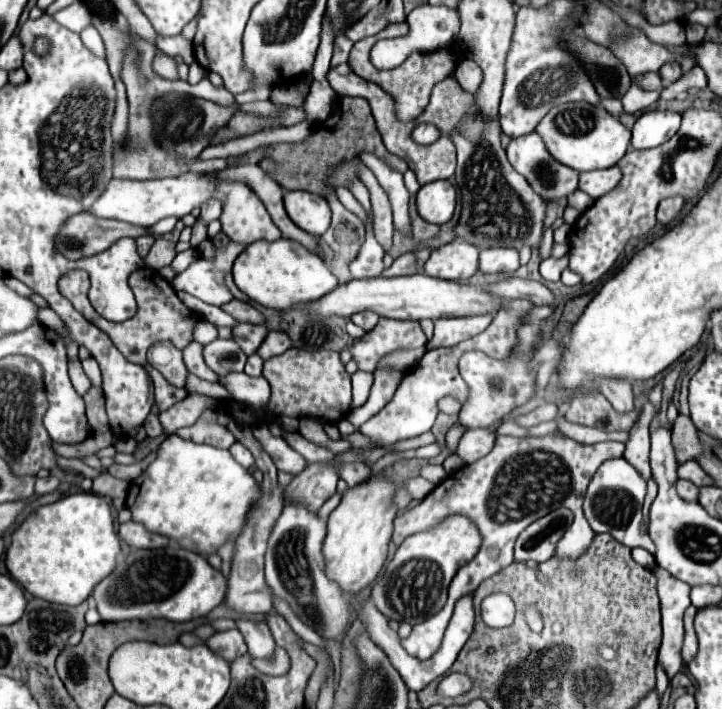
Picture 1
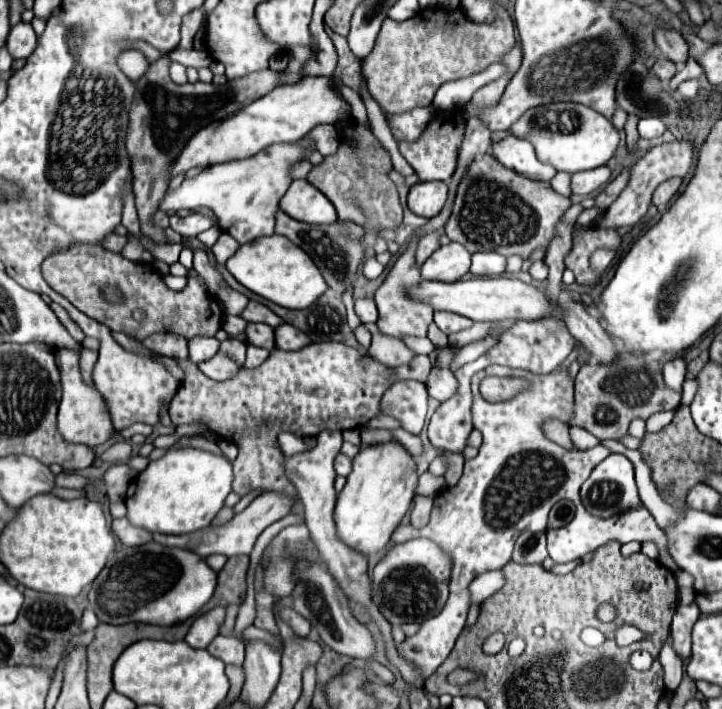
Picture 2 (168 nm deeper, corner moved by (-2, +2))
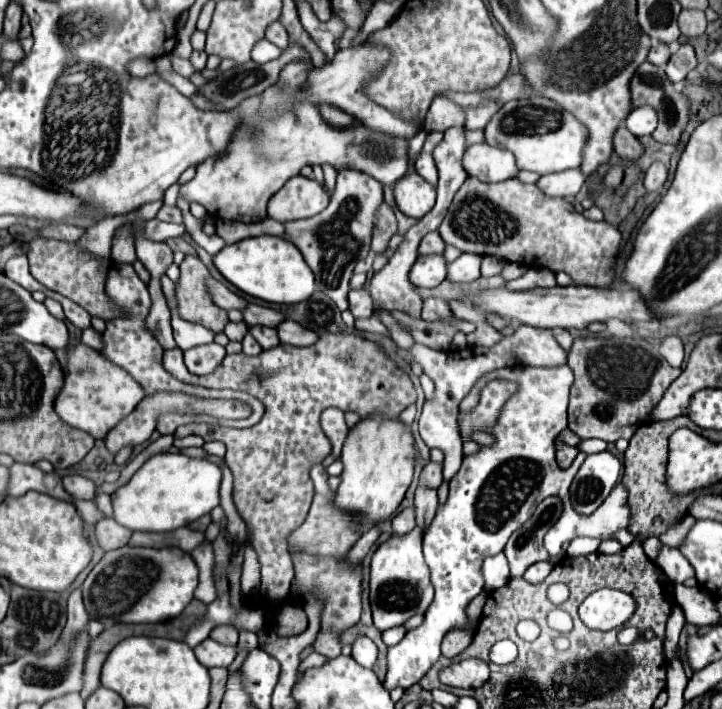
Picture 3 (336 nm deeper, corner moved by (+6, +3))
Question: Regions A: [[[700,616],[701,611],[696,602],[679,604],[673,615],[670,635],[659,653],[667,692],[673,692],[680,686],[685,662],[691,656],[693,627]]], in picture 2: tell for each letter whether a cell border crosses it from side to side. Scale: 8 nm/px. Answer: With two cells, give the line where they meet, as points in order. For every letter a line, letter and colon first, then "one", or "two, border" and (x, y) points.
A: two, border (670, 635), (673, 651), (684, 662)

